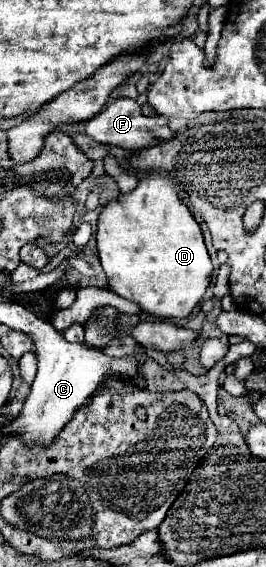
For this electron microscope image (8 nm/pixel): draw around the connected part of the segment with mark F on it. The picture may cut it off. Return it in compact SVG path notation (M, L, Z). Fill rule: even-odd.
M117 97L117 99L113 99L111 103L107 103L103 107L101 113L97 113L95 117L83 121L83 127L85 127L85 133L89 137L93 137L97 143L109 143L109 145L115 145L115 147L131 149L131 151L143 149L143 147L155 145L157 141L173 137L173 131L167 127L167 121L163 117L159 117L159 119L145 117L141 113L137 101L129 99L129 97Z

